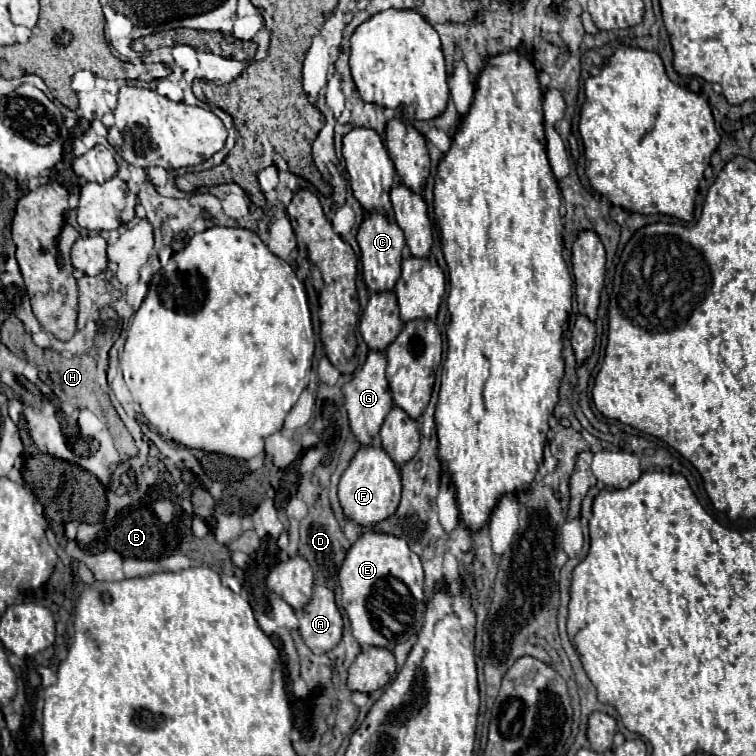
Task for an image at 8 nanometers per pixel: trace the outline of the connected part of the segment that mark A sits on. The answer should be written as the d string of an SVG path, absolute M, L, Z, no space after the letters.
M314 586L312 600L302 610L296 610L296 616L300 620L300 636L312 652L330 652L342 640L344 620L334 602L334 592L326 586Z

